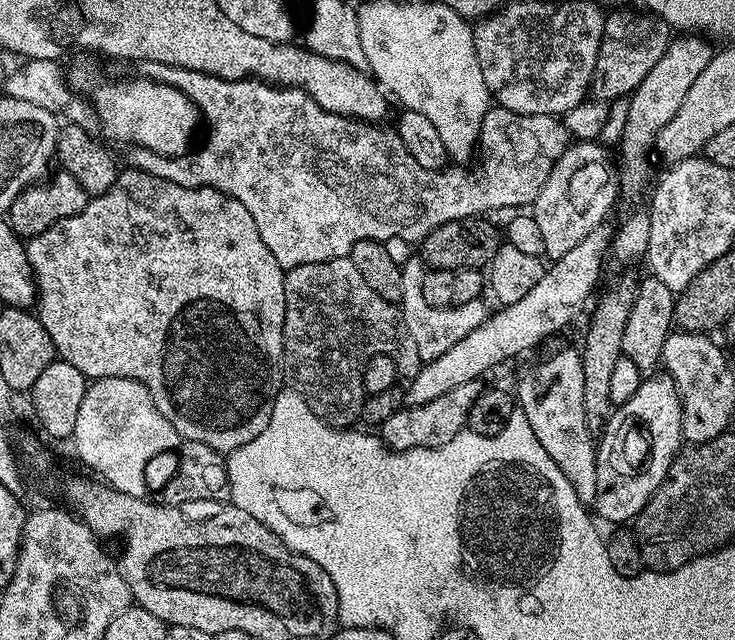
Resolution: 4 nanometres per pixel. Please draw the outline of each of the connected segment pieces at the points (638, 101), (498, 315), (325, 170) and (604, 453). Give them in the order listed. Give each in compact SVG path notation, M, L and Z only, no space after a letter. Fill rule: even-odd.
M680 34L677 36L680 37L677 40L675 37L669 43L662 58L658 58L658 62L650 66L650 74L642 78L642 82L626 100L626 123L618 141L621 156L620 172L618 168L618 192L621 197L625 196L628 200L636 200L643 194L644 179L652 172L648 155L653 155L656 139L662 126L666 126L666 122L670 122L670 118L678 114L678 106L682 106L686 94L690 94L690 86L694 86L698 74L706 70L706 66L712 61L714 55L714 48L707 44L709 41L703 35Z
M607 227L596 228L586 238L574 246L574 250L569 250L562 254L560 260L555 261L543 274L540 281L525 295L520 301L513 304L506 304L497 307L489 315L478 330L472 330L462 338L462 342L456 342L446 350L436 360L429 360L421 367L420 372L407 385L406 400L408 404L425 404L434 402L441 394L446 394L446 390L454 390L454 386L462 386L462 382L480 380L483 372L488 372L491 368L496 368L499 364L504 364L507 360L512 360L515 356L520 356L523 352L528 352L531 348L536 348L547 336L552 336L555 332L560 332L576 315L580 312L580 307L592 296L592 291L596 288L596 283L600 280L600 271L604 268L604 255L607 257L610 252L610 232Z
M154 64L150 68L151 79L161 83L169 84L178 89L182 94L186 94L196 104L199 115L208 123L208 137L204 140L204 145L195 152L189 150L182 156L159 156L156 152L151 152L148 148L133 147L128 156L128 160L133 169L137 172L145 172L154 178L166 178L166 182L178 182L178 186L190 186L191 188L213 188L246 206L250 210L254 222L258 226L258 234L262 234L262 242L270 246L270 254L278 258L280 267L287 270L294 266L306 266L310 262L326 262L334 258L343 256L351 257L352 248L363 240L379 240L381 242L392 242L395 236L401 236L404 240L424 241L430 233L438 230L446 222L455 220L470 220L477 214L492 214L499 208L512 208L508 210L520 210L525 206L536 203L538 194L550 178L550 170L562 158L562 154L567 150L570 143L570 133L568 127L564 125L563 119L555 116L531 116L530 114L518 114L499 106L489 107L486 118L482 122L480 131L480 142L478 145L478 161L480 160L480 173L475 176L468 166L445 166L439 170L418 166L414 162L414 154L406 150L402 138L391 127L380 128L379 123L366 120L355 120L353 116L343 116L322 110L310 94L306 94L302 88L286 88L269 84L267 80L249 78L246 80L227 80L218 76L211 76L205 72L195 72L185 68L171 68L169 64Z
M652 374L638 386L630 402L619 405L608 417L602 428L604 437L599 437L596 449L596 469L598 470L598 494L594 512L601 521L609 520L614 526L624 526L635 521L646 502L658 490L660 483L672 465L672 459L682 447L682 406L680 393L676 391L676 382L671 376Z

